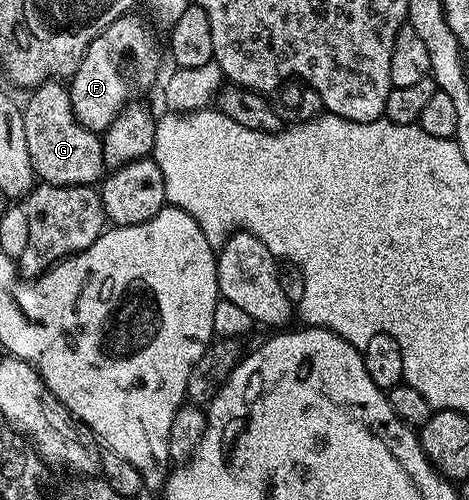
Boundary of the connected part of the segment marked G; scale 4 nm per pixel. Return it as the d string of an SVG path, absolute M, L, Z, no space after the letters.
M63 82L41 83L23 104L26 125L26 149L30 149L32 174L40 183L54 185L96 185L106 174L104 144L95 131L86 129L76 120L68 88Z

